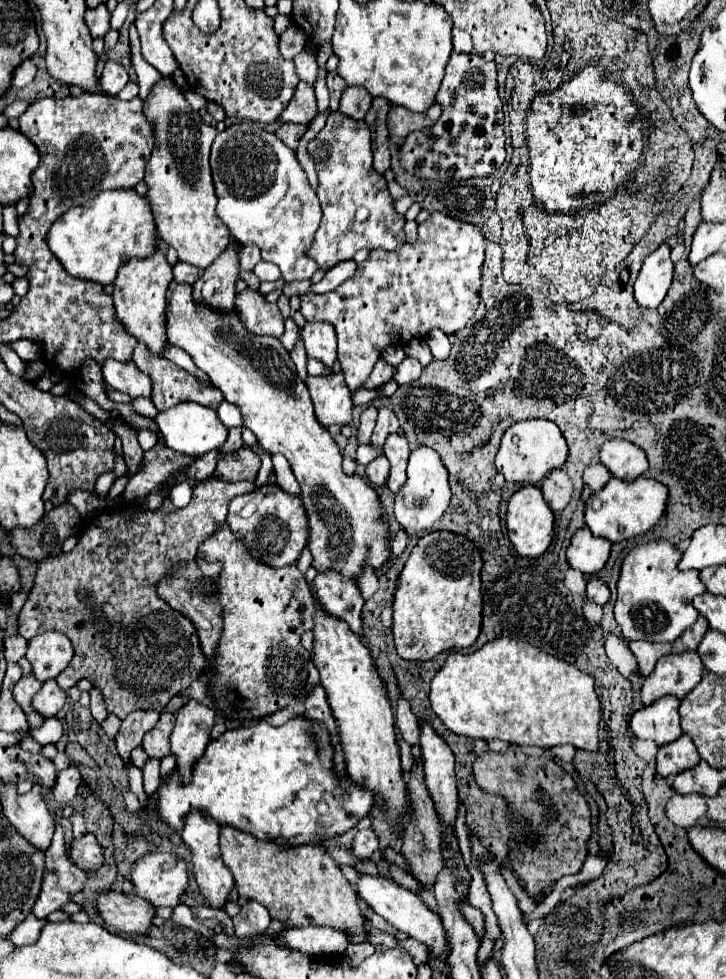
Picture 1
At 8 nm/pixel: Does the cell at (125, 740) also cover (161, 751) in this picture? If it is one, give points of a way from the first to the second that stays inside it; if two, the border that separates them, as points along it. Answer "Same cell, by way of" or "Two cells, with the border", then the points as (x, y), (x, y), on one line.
Two cells, with the border (142, 746), (144, 735), (146, 735), (148, 731), (154, 729), (156, 723), (158, 723), (160, 718), (160, 712)

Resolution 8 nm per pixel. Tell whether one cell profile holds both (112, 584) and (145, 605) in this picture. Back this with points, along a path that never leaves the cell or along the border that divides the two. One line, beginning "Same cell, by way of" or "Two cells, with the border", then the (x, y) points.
Same cell, by way of (126, 597)

